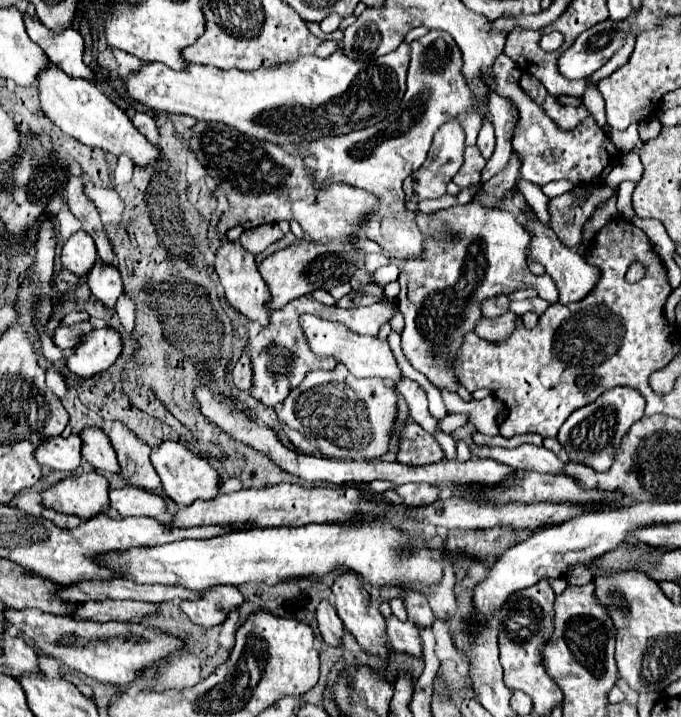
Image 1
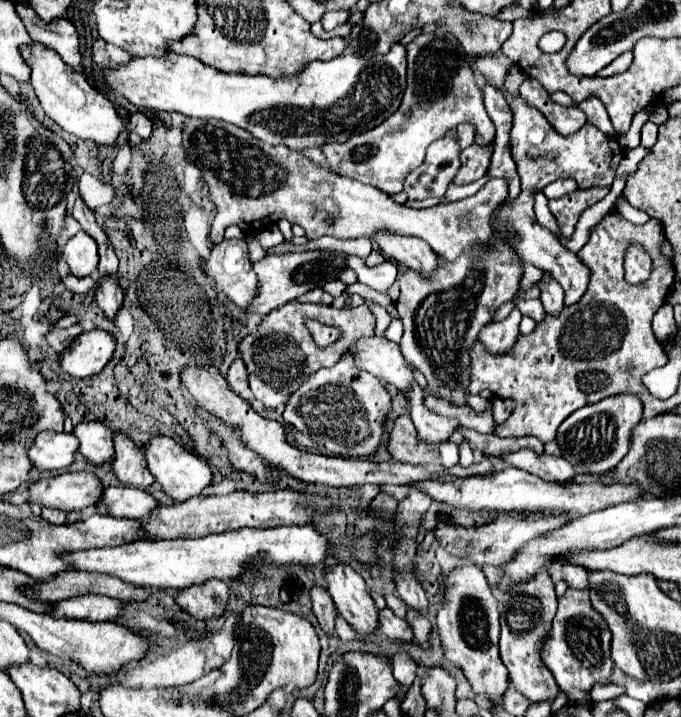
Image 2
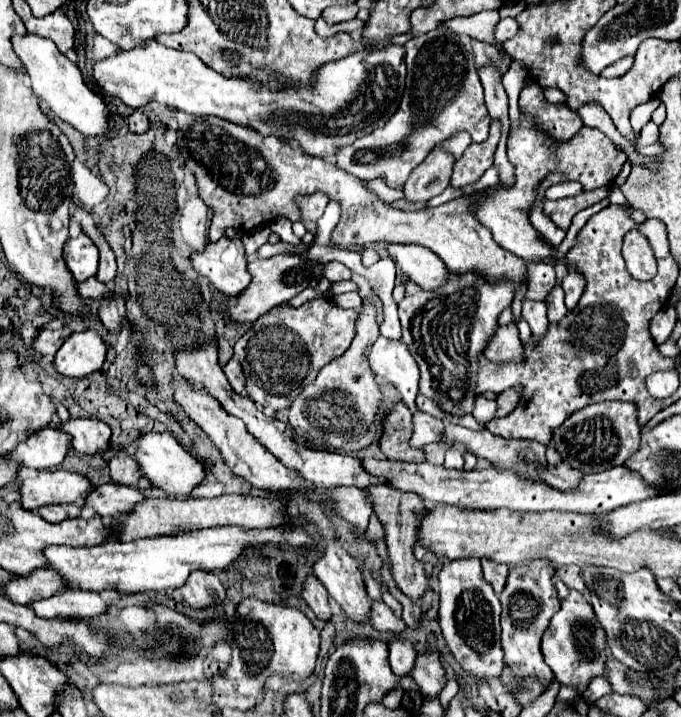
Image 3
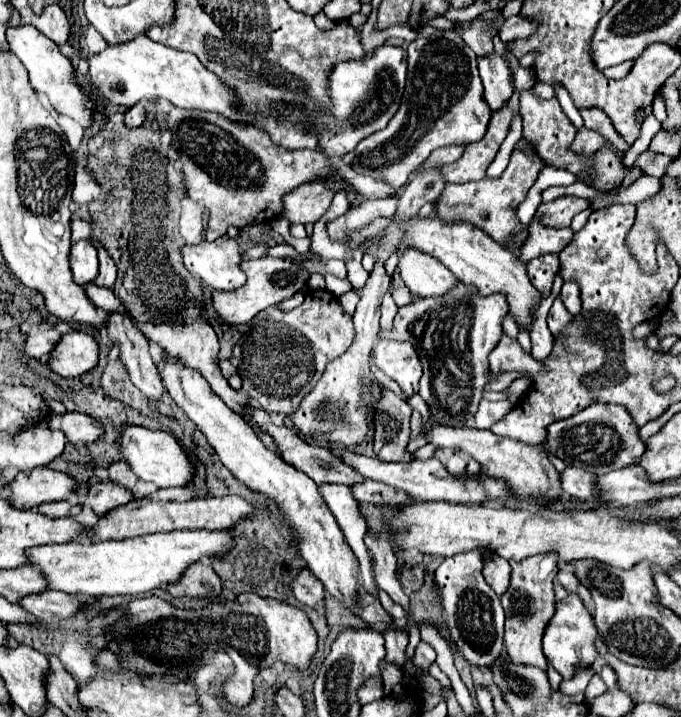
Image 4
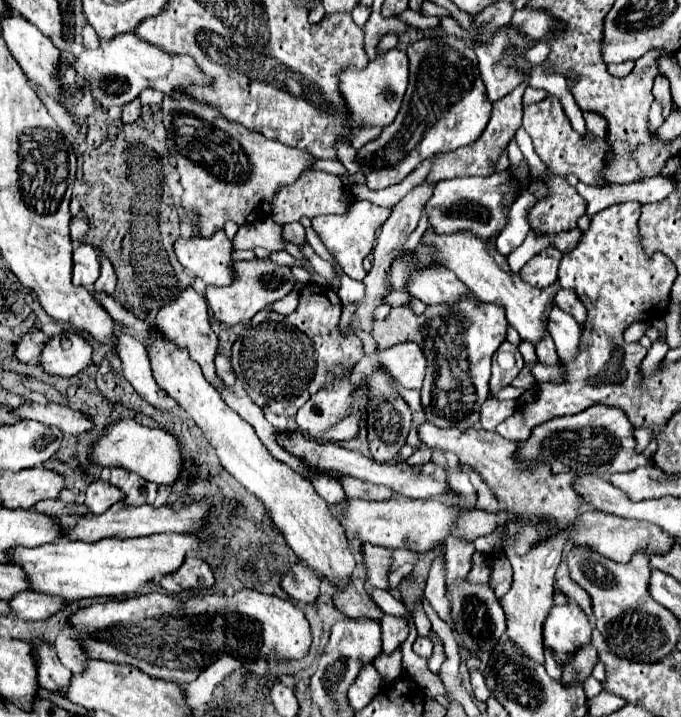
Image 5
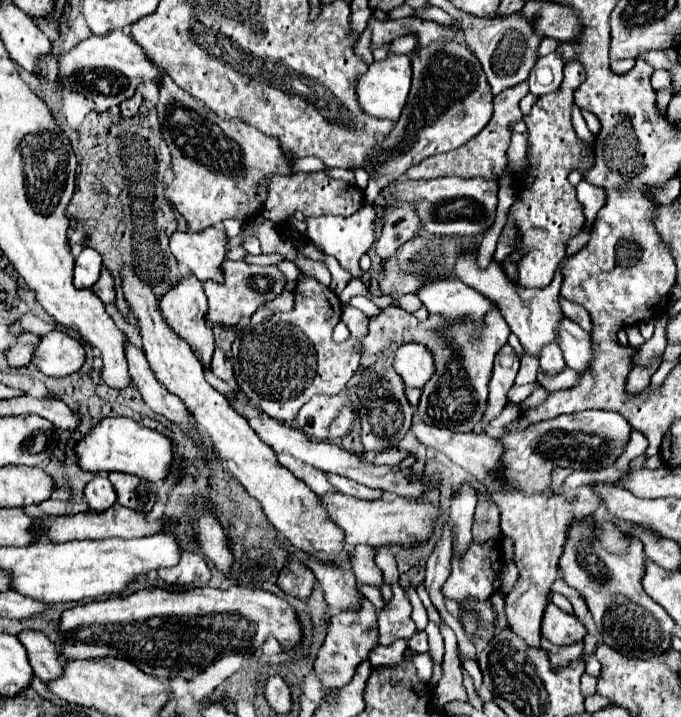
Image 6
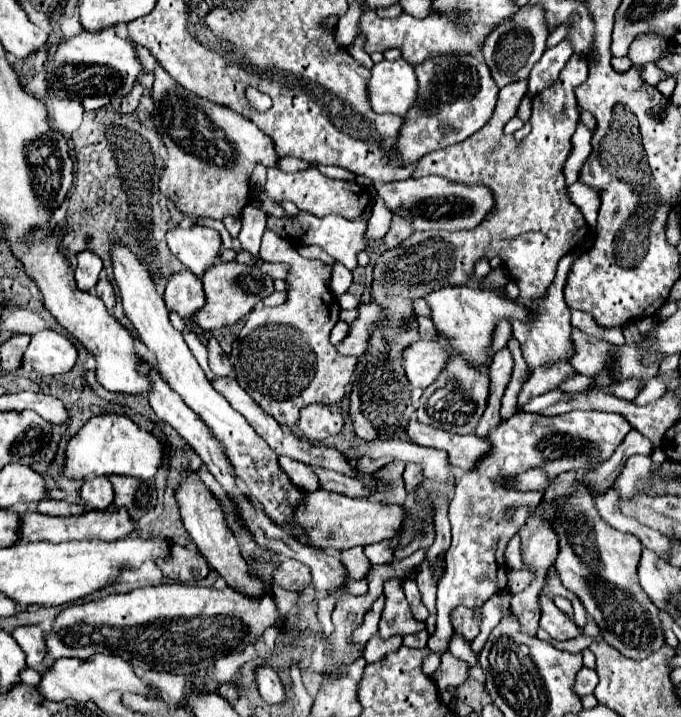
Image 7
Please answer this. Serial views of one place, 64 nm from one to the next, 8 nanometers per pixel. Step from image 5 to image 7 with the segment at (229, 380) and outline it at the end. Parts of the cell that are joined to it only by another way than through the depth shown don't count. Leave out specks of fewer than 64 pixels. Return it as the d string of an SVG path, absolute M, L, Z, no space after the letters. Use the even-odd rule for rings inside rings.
M208 332L206 336L206 342L208 342L208 364L210 364L210 370L214 372L214 376L228 376L230 372L230 362L228 362L228 356L224 354L224 350L220 348L218 340L214 338L212 332Z

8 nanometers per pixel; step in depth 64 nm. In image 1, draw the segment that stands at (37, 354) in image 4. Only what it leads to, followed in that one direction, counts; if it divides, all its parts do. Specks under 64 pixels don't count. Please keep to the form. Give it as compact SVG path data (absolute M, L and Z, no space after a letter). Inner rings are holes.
M80 322L80 324L74 324L74 326L58 326L58 328L54 330L52 340L54 340L54 344L56 344L60 350L66 350L66 348L76 346L78 340L80 340L86 332L90 332L90 330L92 330L90 322Z

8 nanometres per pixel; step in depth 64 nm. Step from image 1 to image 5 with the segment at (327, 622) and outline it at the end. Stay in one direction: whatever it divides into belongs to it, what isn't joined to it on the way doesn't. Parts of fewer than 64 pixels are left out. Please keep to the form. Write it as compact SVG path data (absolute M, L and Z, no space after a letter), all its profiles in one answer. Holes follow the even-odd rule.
M298 560L296 566L292 566L282 578L280 578L280 586L284 588L284 592L300 602L306 604L314 604L318 592L320 592L320 578L314 570L308 568L308 564L304 560Z

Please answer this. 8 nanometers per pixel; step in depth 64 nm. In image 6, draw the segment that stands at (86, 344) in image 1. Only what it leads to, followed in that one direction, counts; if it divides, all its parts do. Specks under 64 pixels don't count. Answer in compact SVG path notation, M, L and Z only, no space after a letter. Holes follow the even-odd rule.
M52 330L40 338L32 364L46 376L68 376L84 364L84 348L68 334Z

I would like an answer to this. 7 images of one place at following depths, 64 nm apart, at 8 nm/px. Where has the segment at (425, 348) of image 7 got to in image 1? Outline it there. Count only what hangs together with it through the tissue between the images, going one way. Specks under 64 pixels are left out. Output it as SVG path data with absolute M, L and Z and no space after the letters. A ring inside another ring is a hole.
M304 314L300 316L300 324L306 332L308 344L312 348L312 352L316 352L316 356L334 356L338 362L346 364L346 368L360 378L366 376L378 376L386 382L396 384L398 380L402 380L402 370L396 362L396 356L390 348L390 344L386 340L380 340L376 336L360 336L360 334L352 334L344 324L338 322L330 322L330 320L322 320L316 318L312 314Z

